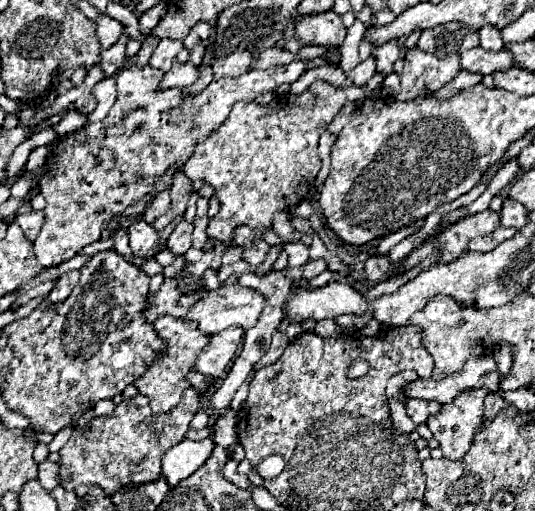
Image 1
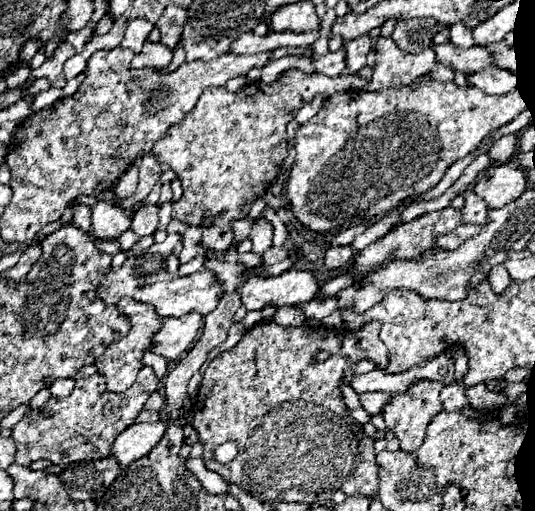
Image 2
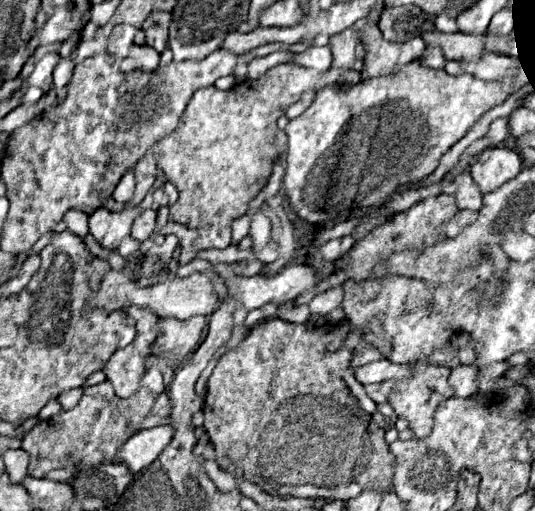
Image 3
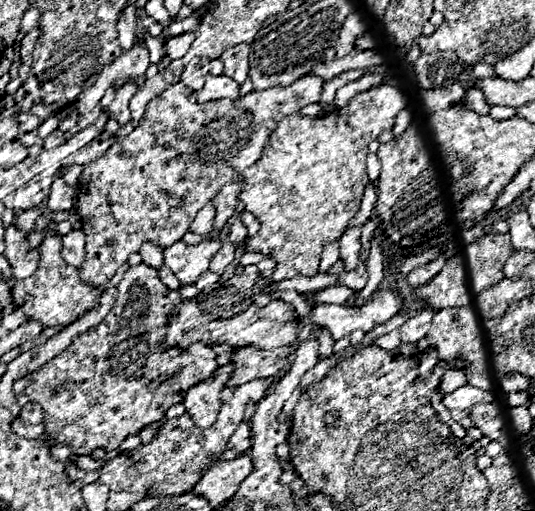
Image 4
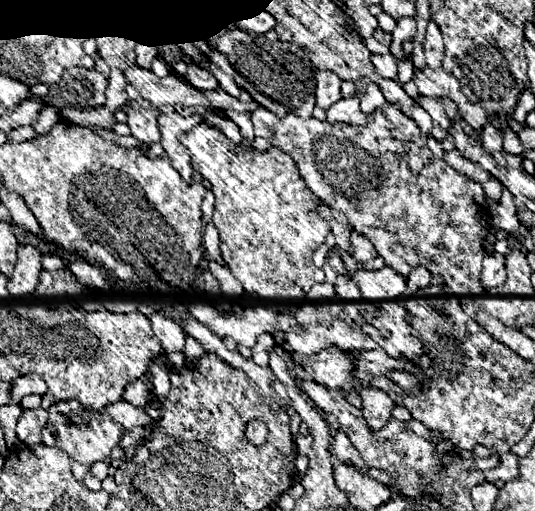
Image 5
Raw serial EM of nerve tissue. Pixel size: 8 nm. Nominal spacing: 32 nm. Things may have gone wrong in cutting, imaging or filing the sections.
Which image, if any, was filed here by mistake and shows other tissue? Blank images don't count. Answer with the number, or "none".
none

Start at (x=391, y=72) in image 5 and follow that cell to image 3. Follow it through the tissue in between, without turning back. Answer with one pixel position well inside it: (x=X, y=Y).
(x=101, y=14)

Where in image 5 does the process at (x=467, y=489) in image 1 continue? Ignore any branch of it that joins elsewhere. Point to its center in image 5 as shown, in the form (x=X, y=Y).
(x=36, y=488)

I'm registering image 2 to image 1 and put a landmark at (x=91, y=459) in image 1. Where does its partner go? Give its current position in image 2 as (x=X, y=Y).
(x=46, y=437)

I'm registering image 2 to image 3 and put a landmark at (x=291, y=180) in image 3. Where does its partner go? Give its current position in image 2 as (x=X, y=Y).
(x=295, y=185)

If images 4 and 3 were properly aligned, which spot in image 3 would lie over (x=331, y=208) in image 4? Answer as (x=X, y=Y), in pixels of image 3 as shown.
(x=241, y=181)

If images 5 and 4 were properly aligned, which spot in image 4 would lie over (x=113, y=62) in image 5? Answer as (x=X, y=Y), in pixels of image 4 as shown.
(x=405, y=45)

